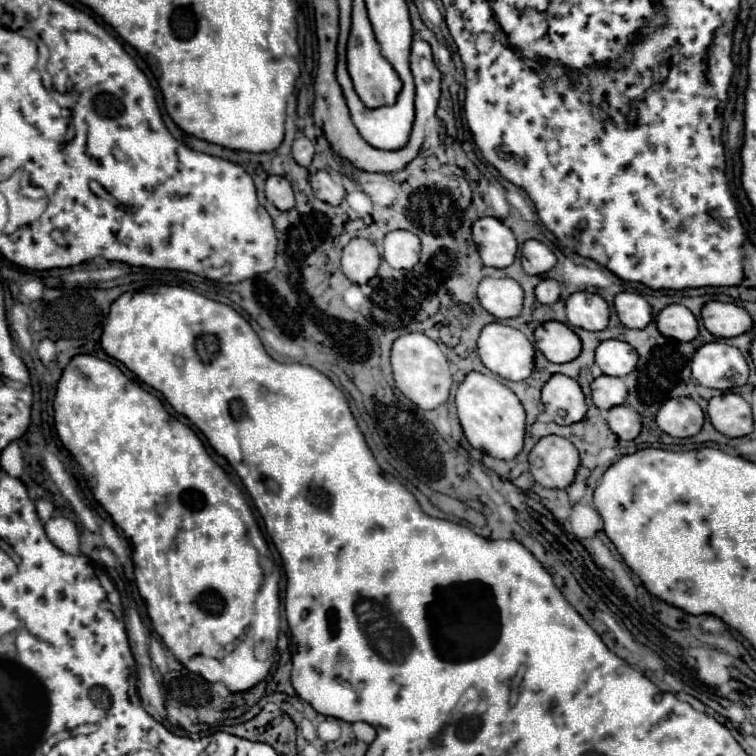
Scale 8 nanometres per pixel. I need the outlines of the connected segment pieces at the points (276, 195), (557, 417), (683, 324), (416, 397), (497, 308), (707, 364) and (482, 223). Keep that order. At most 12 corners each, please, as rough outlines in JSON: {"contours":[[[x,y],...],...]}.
{"contours":[[[269,176],[265,196],[279,210],[295,206],[293,188],[283,176]],[[553,374],[543,386],[545,412],[575,424],[587,412],[579,384]],[[681,304],[657,316],[663,336],[689,342],[697,336],[697,318]],[[425,334],[393,342],[397,390],[421,410],[449,398],[451,372]],[[483,278],[481,306],[495,318],[515,318],[523,290],[513,278]],[[709,342],[691,360],[709,388],[743,386],[749,366],[735,346]],[[479,218],[473,240],[485,266],[505,268],[515,234],[497,218]]]}

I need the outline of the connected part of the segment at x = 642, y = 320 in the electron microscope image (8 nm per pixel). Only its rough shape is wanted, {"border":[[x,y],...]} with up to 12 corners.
{"border":[[635,292],[615,296],[615,312],[627,328],[651,322],[649,302]]}

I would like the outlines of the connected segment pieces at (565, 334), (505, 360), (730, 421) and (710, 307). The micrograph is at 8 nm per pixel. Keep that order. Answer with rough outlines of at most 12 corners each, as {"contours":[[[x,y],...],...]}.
{"contours":[[[563,322],[535,330],[537,348],[549,362],[579,356],[581,340]],[[507,324],[477,340],[483,364],[505,380],[533,372],[531,342]],[[733,392],[709,400],[711,424],[725,436],[753,432],[749,404]],[[711,300],[701,308],[705,328],[733,338],[751,328],[737,304]]]}

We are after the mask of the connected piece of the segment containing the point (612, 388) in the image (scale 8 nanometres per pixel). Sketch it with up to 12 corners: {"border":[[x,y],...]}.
{"border":[[603,374],[591,382],[591,400],[601,410],[623,404],[621,378]]}

